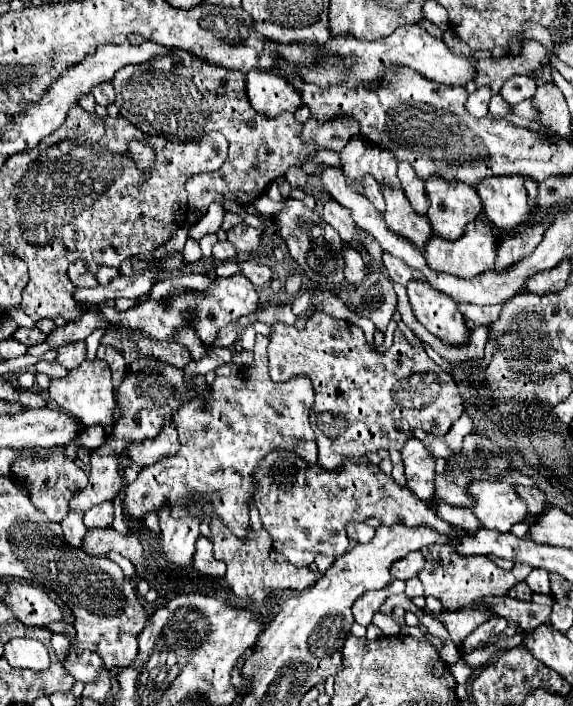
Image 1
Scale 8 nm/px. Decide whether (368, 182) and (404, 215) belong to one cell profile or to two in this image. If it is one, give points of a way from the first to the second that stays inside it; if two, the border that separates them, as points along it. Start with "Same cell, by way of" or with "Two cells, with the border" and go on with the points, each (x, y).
Two cells, with the border (381, 186), (381, 191), (385, 200), (386, 207), (385, 214), (383, 215)

